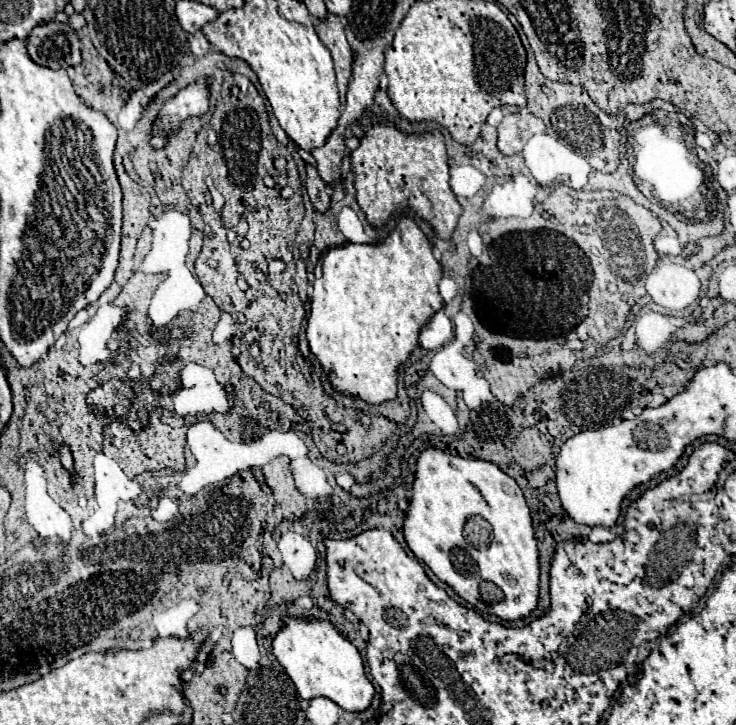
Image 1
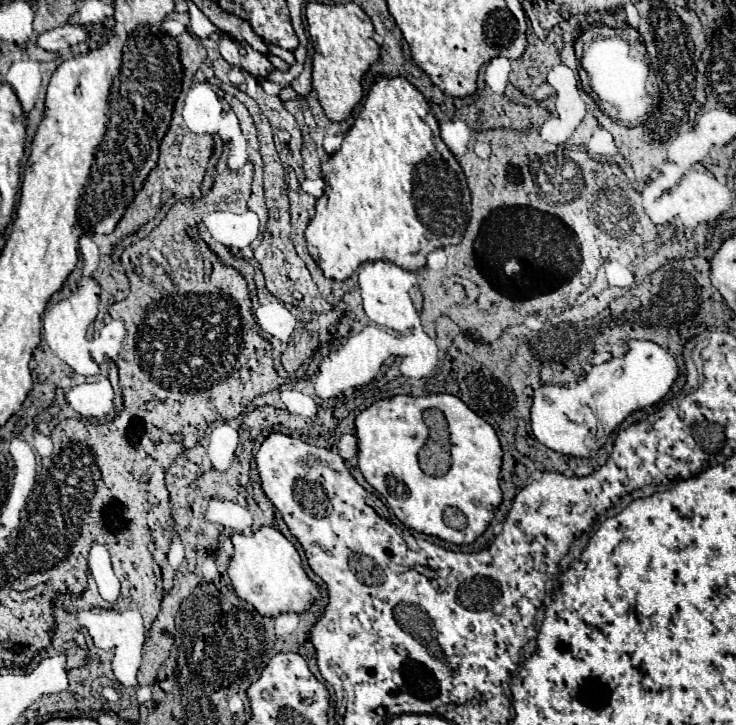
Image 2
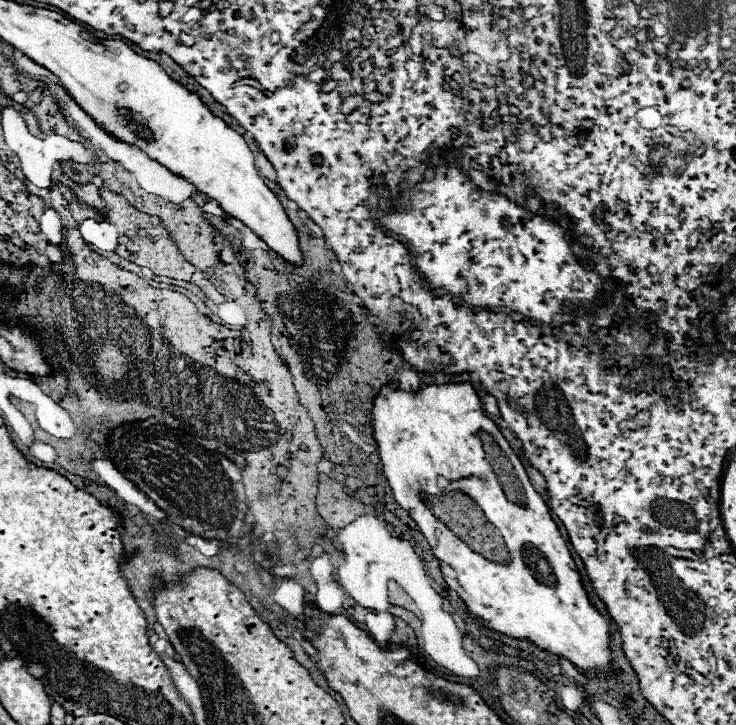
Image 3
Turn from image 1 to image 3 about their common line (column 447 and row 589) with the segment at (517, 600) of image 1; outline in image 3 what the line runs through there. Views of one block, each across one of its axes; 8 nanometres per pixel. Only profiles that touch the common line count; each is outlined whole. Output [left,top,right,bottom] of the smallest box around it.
[372,382,612,672]

